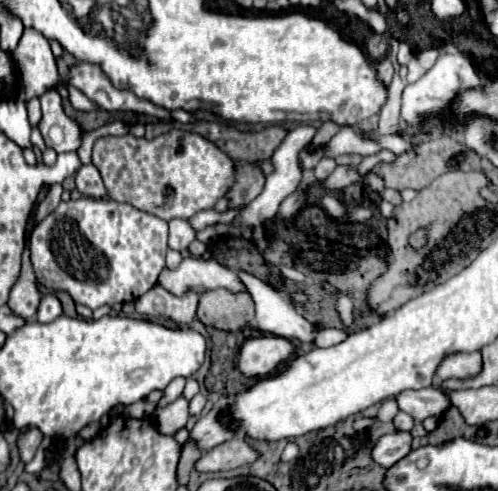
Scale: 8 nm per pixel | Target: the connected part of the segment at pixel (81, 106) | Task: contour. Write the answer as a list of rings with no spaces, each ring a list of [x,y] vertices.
[[[68,86],[68,92],[68,98],[76,110],[88,112],[92,111],[92,108],[96,108],[96,106],[92,104],[92,101],[86,98],[86,96],[75,87]]]

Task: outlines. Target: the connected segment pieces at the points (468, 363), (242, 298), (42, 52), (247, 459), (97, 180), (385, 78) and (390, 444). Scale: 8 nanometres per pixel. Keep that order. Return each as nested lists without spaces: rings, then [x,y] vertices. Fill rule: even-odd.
[[[454,352],[450,356],[446,356],[438,370],[436,370],[436,378],[438,380],[448,380],[448,378],[470,378],[474,374],[478,374],[482,370],[482,358],[480,352]]]
[[[226,288],[208,290],[200,296],[198,318],[220,330],[240,330],[254,318],[254,300],[248,292],[230,292]]]
[[[24,28],[22,38],[12,52],[18,74],[18,96],[22,100],[38,98],[56,88],[60,76],[48,40],[34,28]]]
[[[240,436],[220,444],[218,448],[206,452],[198,462],[196,470],[200,472],[218,472],[218,470],[232,470],[246,464],[252,464],[260,458],[260,452],[256,452],[252,446],[246,444]]]
[[[94,164],[80,166],[80,170],[76,172],[76,188],[82,196],[90,196],[90,198],[106,198],[108,196],[102,176]]]
[[[386,56],[386,58],[376,66],[376,70],[378,70],[380,80],[382,80],[386,86],[390,86],[390,82],[392,82],[392,78],[394,78],[394,74],[396,74],[396,64]]]
[[[394,432],[378,440],[372,456],[374,456],[374,462],[378,462],[380,466],[390,468],[398,460],[406,458],[410,450],[412,450],[412,436],[408,432]]]

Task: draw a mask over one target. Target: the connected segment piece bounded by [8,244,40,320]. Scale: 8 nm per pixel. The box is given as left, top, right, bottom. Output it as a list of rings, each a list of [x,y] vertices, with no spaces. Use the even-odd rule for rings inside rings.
[[[26,244],[22,254],[20,278],[10,292],[8,306],[12,308],[14,314],[18,314],[26,320],[34,320],[38,302],[40,302],[40,292],[36,288],[36,276],[32,270],[30,248]]]

